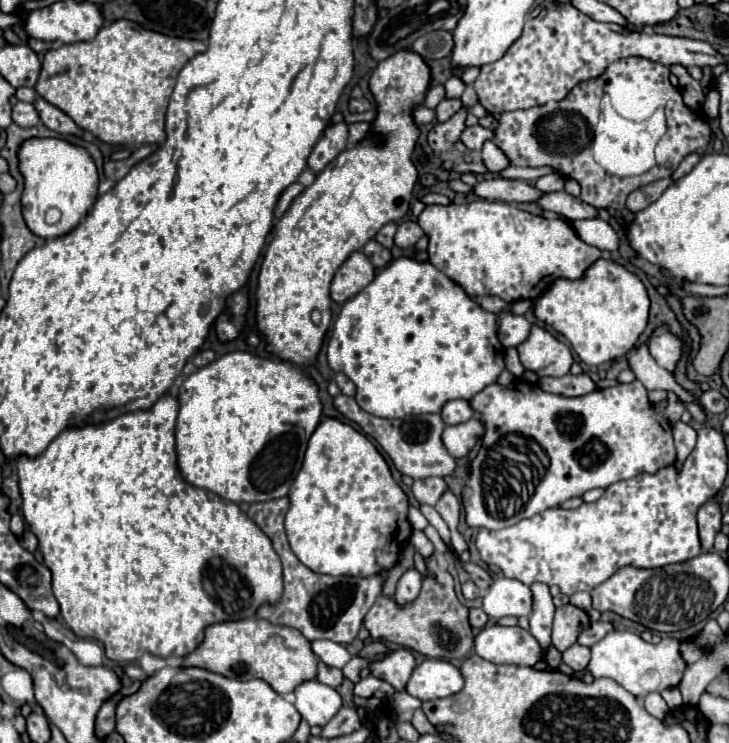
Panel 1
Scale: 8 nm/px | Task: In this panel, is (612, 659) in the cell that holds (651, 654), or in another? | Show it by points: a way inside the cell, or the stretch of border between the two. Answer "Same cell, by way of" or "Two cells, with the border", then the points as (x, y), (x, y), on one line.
Same cell, by way of (625, 658)

